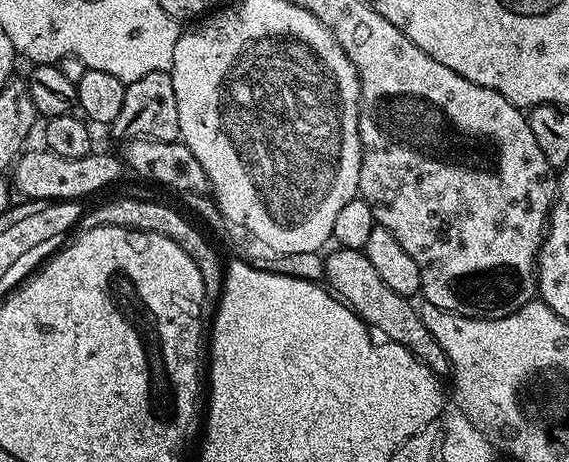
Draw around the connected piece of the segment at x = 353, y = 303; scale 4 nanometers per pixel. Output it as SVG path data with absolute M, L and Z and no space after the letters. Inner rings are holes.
M340 247L334 250L330 257L324 258L323 281L328 292L332 293L337 300L344 301L370 330L378 329L385 336L382 338L388 339L392 344L402 345L404 349L411 351L432 373L448 374L451 366L447 355L443 347L435 343L435 335L431 335L431 331L423 327L421 316L417 314L414 302L403 295L395 295L395 291L391 291L391 287L387 287L383 279L379 279L375 266L371 264L371 259L367 259L364 251Z

